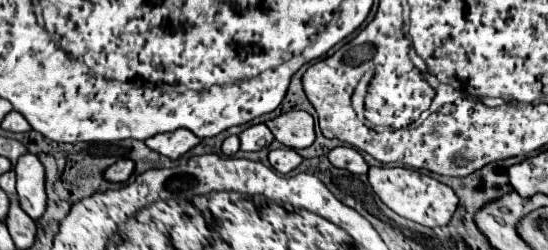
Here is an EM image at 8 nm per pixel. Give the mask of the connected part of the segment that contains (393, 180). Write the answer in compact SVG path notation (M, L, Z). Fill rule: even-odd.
M373 166L369 168L367 172L369 176L369 184L373 186L375 194L393 210L397 212L399 216L407 218L407 220L413 220L421 226L427 226L427 228L437 228L437 226L443 226L451 220L455 208L457 208L457 198L455 198L455 192L437 182L435 178L427 176L427 174L421 174L413 168L405 168L405 166Z

